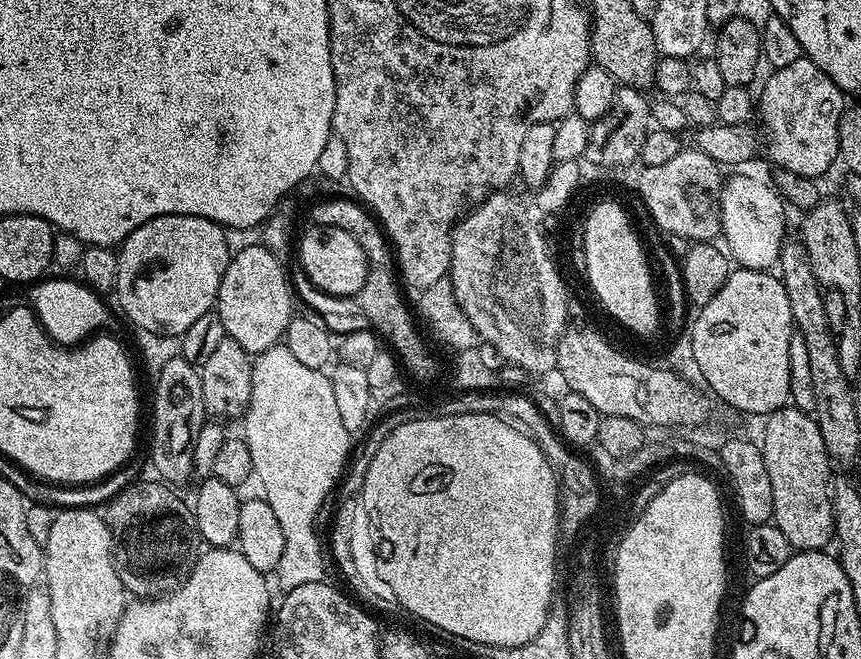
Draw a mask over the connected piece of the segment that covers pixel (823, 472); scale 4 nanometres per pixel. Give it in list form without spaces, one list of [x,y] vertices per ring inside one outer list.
[[[795,406],[779,408],[763,421],[762,449],[766,471],[773,486],[772,520],[792,543],[793,549],[806,552],[824,550],[834,540],[834,510],[832,509],[833,461],[822,442],[822,430],[815,419]]]

